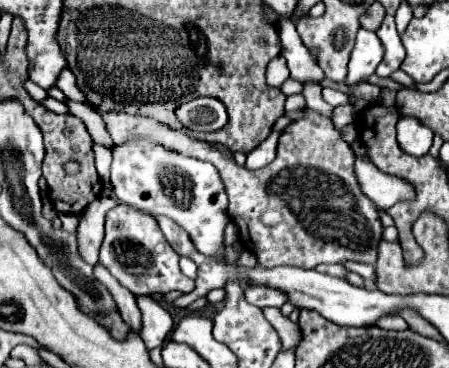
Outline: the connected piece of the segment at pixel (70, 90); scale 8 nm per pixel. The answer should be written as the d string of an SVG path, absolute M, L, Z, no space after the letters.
M63 68L63 72L59 74L59 80L55 82L55 86L57 86L67 98L77 100L77 102L87 102L85 96L83 96L83 92L77 88L75 76L73 76L73 72L71 72L69 68Z

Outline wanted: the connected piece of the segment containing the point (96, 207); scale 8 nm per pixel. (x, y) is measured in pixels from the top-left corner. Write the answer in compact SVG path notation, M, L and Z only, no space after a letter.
M101 196L93 200L81 214L79 214L79 226L77 226L77 240L79 250L85 261L94 266L99 260L99 249L103 242L103 222L107 210L115 207L117 202Z

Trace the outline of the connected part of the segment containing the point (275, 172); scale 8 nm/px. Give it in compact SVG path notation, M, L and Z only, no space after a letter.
M307 108L299 120L293 120L281 132L275 160L269 166L251 172L247 168L239 168L233 160L233 152L229 148L223 148L223 144L191 140L185 134L143 116L129 116L129 114L115 114L115 112L105 112L101 116L115 144L125 144L127 140L143 136L183 156L211 162L225 184L227 198L229 198L227 212L229 212L229 218L239 226L239 240L257 256L261 266L273 268L273 266L287 264L287 266L299 266L299 268L315 268L317 264L323 264L323 262L329 264L329 262L345 262L345 260L375 264L377 244L383 232L383 226L379 222L379 210L359 190L359 184L353 174L353 162L355 162L353 150L343 140L339 140L339 134L331 118Z

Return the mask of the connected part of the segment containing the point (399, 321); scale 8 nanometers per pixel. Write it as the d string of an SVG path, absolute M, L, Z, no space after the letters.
M385 316L383 320L379 320L377 326L385 328L385 330L407 330L409 328L401 316Z

